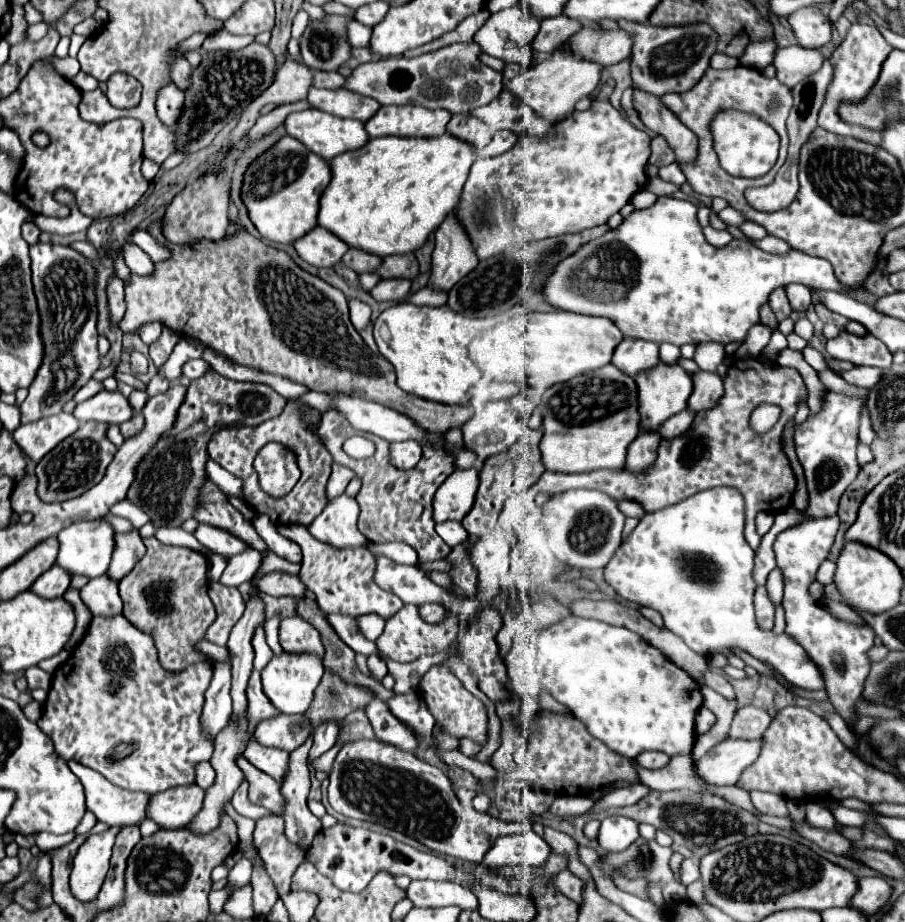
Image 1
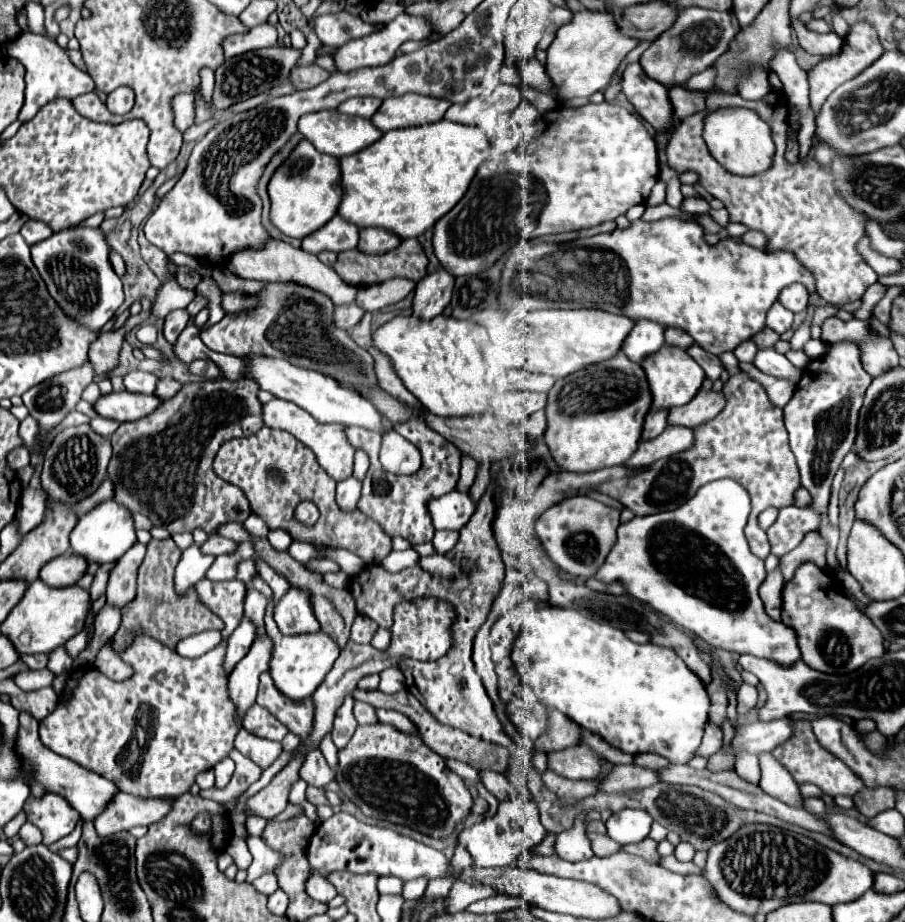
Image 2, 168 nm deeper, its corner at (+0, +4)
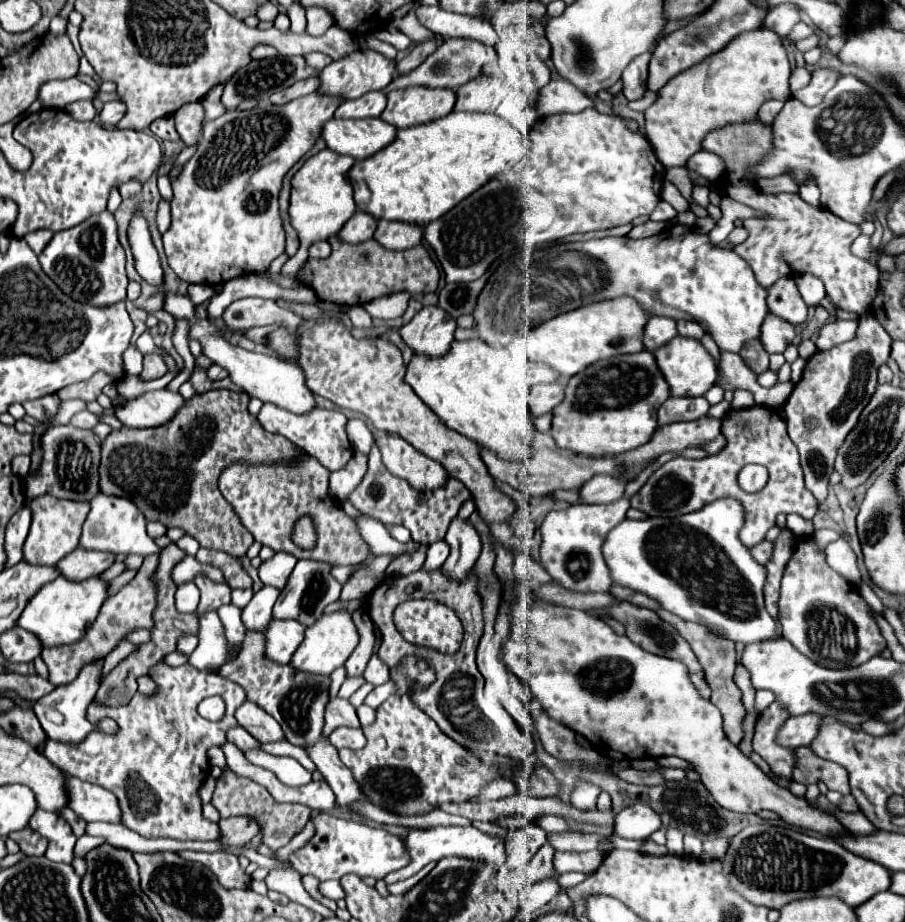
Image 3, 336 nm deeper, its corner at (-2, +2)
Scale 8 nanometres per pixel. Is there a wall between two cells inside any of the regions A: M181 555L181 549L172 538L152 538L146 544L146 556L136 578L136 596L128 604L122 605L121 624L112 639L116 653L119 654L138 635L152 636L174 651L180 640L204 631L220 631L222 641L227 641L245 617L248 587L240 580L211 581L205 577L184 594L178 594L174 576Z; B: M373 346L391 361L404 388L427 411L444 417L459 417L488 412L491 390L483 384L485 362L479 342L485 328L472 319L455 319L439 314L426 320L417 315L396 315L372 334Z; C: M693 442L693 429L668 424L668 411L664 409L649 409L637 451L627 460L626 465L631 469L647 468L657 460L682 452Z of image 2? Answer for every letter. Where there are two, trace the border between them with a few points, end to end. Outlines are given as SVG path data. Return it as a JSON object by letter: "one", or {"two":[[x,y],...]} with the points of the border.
{"A":{"two":[[194,586],[198,597],[222,621],[223,627],[220,631]]},"B":"one","C":{"two":[[668,425],[652,439],[640,441]]}}

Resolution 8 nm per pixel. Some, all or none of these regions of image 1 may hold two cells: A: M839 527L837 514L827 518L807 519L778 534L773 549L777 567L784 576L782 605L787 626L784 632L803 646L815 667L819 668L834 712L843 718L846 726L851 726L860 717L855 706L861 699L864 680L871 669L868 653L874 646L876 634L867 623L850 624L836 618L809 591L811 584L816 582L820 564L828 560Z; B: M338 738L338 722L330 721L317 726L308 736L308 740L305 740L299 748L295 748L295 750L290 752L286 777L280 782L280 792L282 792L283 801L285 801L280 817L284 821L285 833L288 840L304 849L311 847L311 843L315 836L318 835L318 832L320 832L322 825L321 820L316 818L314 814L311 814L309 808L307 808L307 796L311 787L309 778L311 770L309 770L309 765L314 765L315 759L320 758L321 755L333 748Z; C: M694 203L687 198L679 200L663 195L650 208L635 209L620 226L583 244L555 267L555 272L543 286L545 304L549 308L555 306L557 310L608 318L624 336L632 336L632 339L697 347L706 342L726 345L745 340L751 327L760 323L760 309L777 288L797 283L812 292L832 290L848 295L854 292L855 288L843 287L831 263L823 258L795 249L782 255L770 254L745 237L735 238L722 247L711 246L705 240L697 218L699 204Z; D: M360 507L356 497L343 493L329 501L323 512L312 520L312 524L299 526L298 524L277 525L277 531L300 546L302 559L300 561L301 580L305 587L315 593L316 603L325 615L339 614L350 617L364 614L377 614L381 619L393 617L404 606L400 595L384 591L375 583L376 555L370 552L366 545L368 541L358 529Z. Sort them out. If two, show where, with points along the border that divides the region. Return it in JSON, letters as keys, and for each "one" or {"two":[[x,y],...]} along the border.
{"A":"one","B":{"two":[[312,732],[313,739],[307,754],[307,761],[310,764]]},"C":"one","D":{"two":[[307,527],[306,529],[317,539],[335,547],[366,546]]}}

